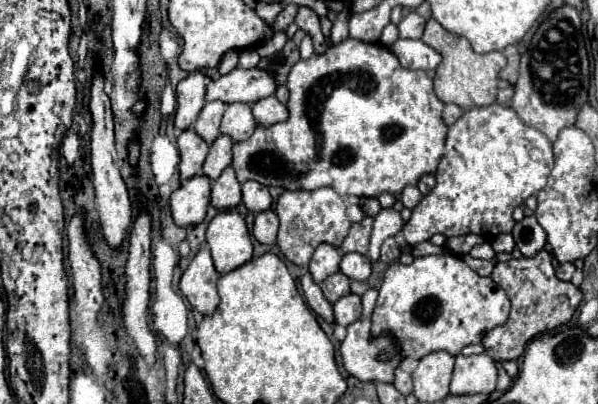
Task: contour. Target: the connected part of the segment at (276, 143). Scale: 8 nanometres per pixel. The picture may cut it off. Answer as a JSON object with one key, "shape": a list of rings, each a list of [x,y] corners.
{"shape":[[[345,39],[337,45],[329,45],[325,53],[315,53],[311,59],[307,61],[299,61],[289,77],[287,77],[287,89],[289,89],[289,119],[285,123],[277,123],[277,125],[257,125],[255,133],[233,145],[233,169],[237,173],[237,179],[241,183],[253,179],[265,187],[283,187],[285,191],[297,191],[297,189],[319,189],[319,187],[331,187],[335,189],[341,197],[379,197],[381,193],[401,193],[407,185],[417,185],[419,177],[425,173],[435,173],[437,165],[445,153],[445,139],[447,139],[447,125],[441,117],[445,103],[439,101],[435,97],[433,91],[433,81],[427,77],[425,71],[413,71],[413,69],[405,69],[401,67],[399,59],[391,53],[389,47],[379,45],[379,43],[363,43],[363,41],[355,41],[355,39]]]}

